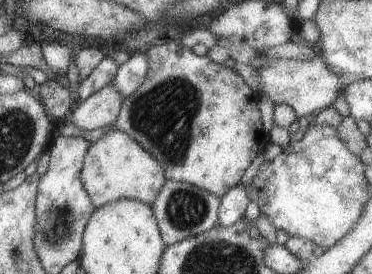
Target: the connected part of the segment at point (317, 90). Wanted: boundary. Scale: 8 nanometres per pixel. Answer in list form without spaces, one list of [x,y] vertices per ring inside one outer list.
[[[317,57],[300,61],[294,59],[265,58],[266,63],[260,71],[256,72],[259,79],[258,93],[266,96],[276,104],[286,103],[294,109],[297,118],[308,116],[311,118],[315,113],[332,106],[332,102],[340,93],[344,94],[347,83],[342,83],[333,72],[326,68],[325,61]]]

